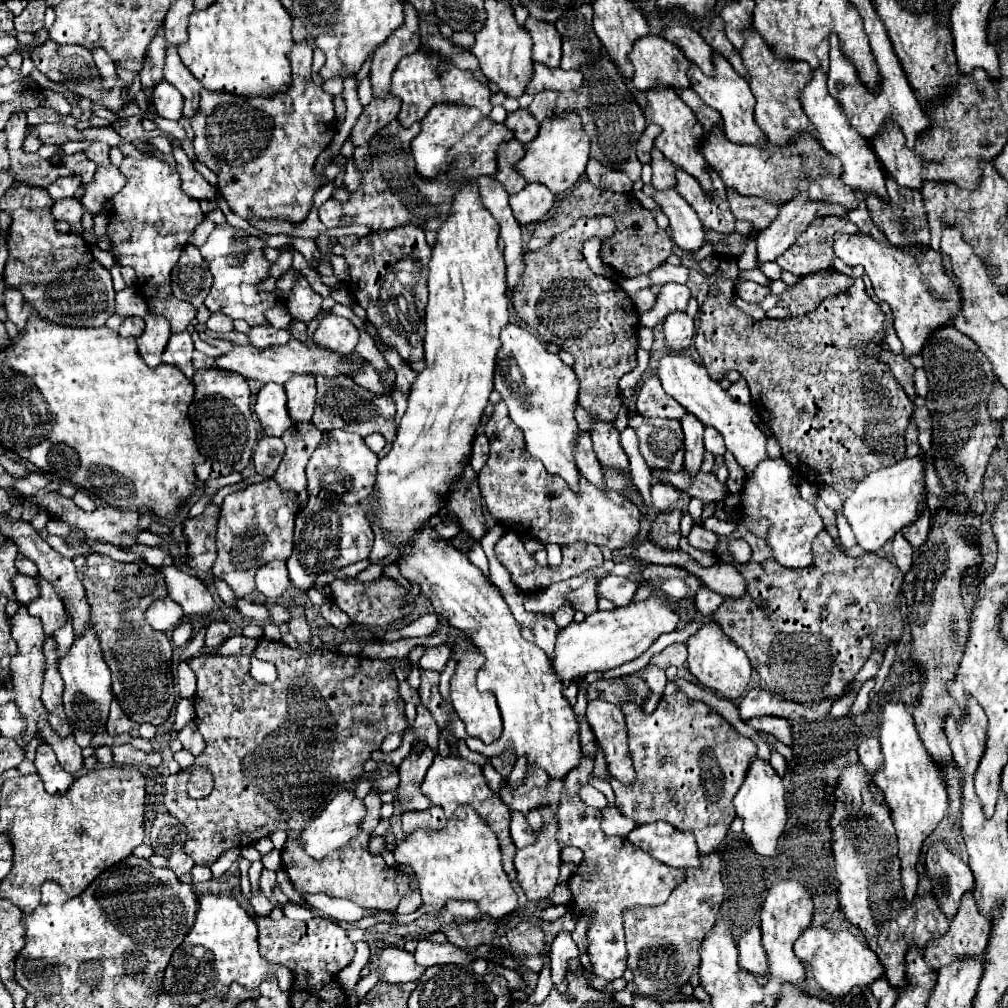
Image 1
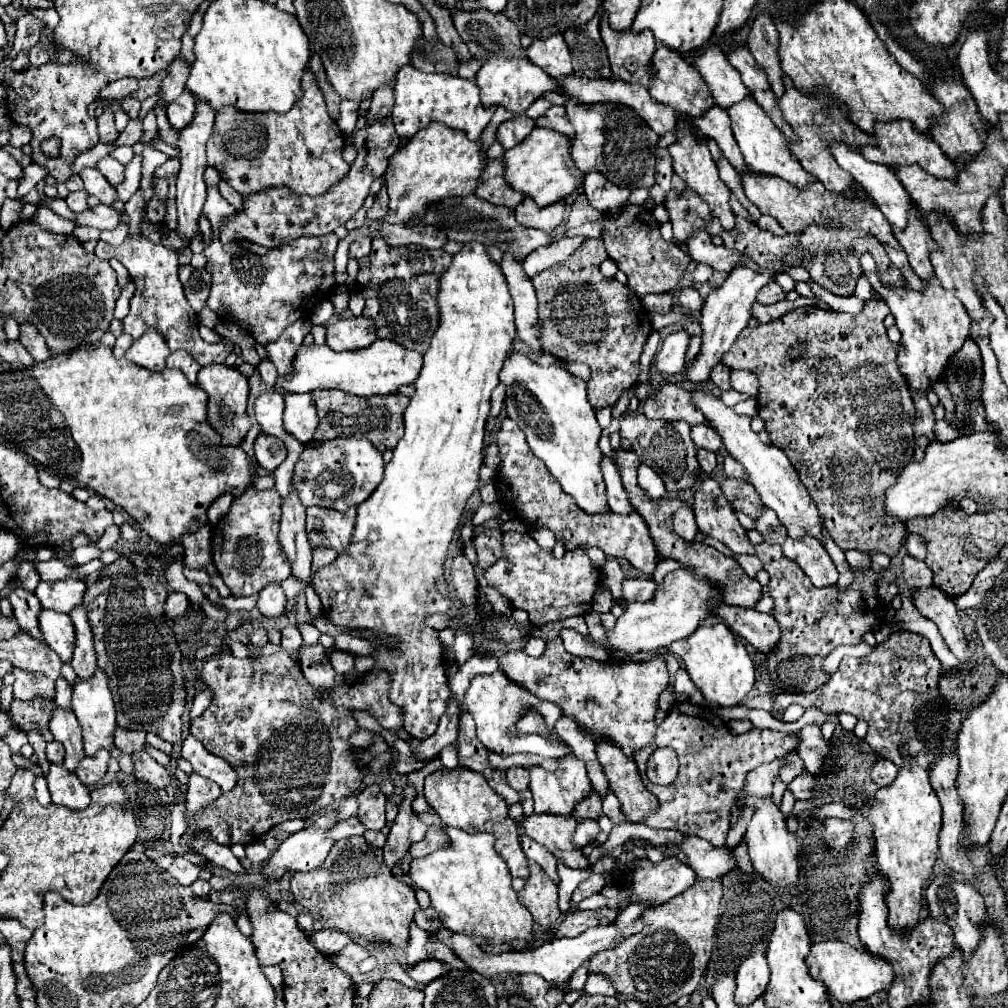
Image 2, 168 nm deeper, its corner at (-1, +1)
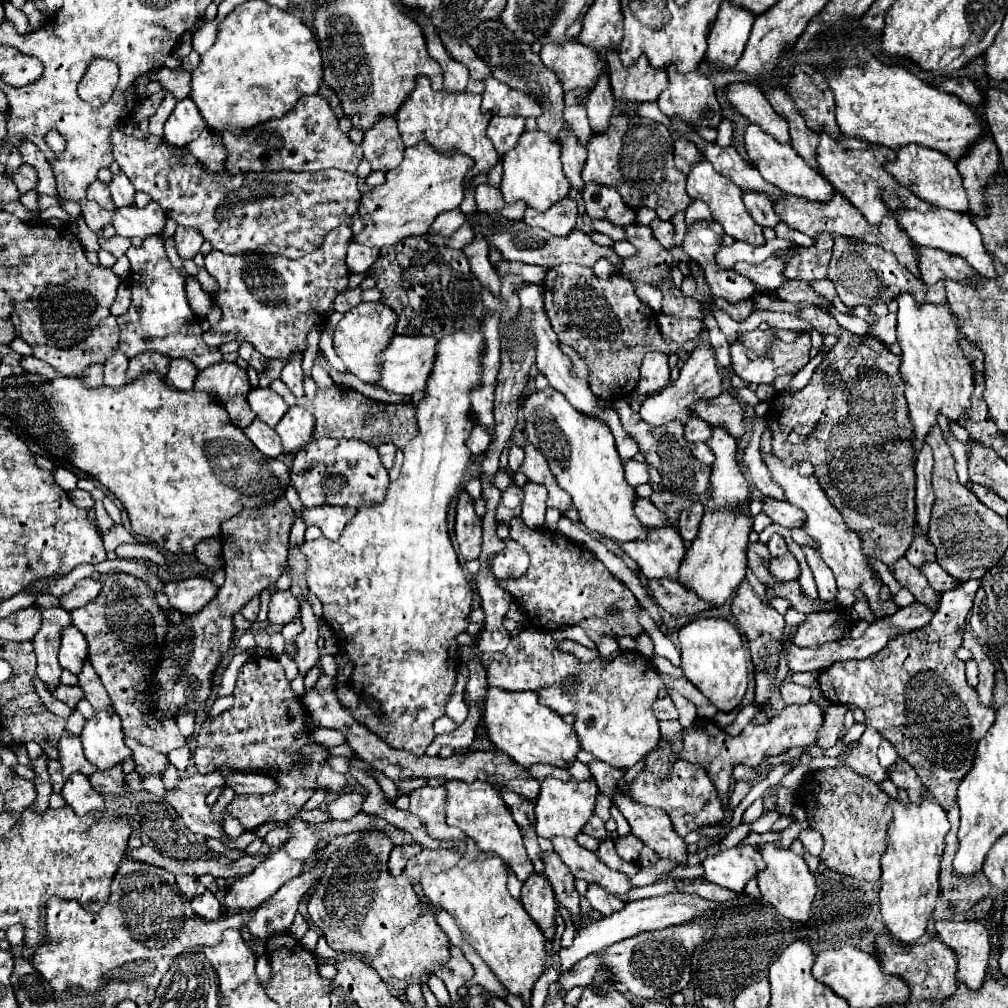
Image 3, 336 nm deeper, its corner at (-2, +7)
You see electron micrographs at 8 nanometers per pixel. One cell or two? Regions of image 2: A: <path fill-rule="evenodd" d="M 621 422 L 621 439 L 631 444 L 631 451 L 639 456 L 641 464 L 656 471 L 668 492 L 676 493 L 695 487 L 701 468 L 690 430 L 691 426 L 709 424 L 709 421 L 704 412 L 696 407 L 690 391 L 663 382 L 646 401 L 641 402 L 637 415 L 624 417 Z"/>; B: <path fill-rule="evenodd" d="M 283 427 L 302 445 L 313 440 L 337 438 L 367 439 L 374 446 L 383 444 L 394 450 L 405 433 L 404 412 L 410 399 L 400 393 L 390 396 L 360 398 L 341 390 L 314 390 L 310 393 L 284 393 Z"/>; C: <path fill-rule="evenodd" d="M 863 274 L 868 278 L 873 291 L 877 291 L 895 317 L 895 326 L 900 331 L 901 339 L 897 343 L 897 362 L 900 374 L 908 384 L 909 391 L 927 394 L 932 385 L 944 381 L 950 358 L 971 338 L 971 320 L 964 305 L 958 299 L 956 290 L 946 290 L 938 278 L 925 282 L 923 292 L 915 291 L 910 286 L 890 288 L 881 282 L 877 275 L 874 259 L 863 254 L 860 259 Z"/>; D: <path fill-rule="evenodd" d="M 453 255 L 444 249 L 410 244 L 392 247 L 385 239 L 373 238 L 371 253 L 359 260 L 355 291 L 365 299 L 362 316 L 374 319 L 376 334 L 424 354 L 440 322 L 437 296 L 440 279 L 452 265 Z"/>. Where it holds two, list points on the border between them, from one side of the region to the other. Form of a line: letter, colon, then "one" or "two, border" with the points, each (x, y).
A: two, border (639, 412), (647, 418), (664, 421), (681, 419), (691, 425)
B: two, border (309, 394), (318, 417), (318, 424), (314, 434), (315, 439)
C: one
D: one

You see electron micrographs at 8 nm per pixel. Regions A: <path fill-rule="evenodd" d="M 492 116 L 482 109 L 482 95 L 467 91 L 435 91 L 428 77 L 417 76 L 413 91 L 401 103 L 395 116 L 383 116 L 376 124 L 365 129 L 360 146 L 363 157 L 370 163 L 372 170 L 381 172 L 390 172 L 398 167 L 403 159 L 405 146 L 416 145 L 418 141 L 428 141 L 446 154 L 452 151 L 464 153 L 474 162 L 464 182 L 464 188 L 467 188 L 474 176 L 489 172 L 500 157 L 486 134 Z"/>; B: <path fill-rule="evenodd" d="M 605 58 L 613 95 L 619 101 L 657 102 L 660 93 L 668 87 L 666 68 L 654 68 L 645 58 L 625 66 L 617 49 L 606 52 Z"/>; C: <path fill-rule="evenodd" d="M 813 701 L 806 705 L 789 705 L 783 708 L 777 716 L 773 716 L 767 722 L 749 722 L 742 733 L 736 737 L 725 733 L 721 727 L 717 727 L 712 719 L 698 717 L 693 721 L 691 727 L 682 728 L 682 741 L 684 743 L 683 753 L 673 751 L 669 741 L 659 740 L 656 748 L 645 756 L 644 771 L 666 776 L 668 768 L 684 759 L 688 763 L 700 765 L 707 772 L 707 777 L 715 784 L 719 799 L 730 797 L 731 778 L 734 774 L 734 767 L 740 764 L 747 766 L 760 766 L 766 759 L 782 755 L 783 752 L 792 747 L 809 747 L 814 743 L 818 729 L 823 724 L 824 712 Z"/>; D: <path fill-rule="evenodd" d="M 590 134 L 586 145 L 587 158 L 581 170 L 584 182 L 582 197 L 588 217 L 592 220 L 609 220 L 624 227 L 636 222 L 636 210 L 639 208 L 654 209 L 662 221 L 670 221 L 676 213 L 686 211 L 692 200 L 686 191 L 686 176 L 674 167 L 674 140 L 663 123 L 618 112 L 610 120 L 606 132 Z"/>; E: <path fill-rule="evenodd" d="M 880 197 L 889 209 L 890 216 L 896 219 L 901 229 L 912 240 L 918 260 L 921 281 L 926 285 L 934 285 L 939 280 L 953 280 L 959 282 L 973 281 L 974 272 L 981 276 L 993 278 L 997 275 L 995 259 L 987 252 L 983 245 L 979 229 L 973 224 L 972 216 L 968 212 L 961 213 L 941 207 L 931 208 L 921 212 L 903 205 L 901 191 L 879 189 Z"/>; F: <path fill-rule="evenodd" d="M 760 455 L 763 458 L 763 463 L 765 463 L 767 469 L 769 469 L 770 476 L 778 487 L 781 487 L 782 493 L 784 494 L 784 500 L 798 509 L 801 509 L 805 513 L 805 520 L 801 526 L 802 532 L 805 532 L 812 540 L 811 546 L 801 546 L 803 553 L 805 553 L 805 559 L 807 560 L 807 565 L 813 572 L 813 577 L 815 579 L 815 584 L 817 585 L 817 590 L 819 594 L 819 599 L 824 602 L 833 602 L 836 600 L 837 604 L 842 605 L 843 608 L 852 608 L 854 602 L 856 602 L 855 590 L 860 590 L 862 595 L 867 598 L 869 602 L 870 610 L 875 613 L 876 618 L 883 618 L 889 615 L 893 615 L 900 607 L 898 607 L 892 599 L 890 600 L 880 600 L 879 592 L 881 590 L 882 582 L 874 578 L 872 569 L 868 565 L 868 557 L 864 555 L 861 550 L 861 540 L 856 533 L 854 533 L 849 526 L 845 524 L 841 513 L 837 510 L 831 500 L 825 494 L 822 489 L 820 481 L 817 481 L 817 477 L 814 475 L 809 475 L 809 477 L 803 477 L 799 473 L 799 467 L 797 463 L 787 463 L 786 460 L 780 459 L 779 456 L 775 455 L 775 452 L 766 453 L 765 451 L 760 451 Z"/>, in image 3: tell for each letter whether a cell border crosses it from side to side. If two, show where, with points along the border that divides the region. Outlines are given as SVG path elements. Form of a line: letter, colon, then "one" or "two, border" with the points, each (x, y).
A: two, border (394, 116), (400, 139), (406, 145)
B: one
C: one
D: two, border (584, 182), (593, 181), (613, 187), (621, 199), (635, 210)
E: two, border (913, 243), (940, 248), (946, 252), (957, 254), (974, 271)
F: two, border (814, 547), (814, 551), (832, 572), (837, 587), (836, 599)

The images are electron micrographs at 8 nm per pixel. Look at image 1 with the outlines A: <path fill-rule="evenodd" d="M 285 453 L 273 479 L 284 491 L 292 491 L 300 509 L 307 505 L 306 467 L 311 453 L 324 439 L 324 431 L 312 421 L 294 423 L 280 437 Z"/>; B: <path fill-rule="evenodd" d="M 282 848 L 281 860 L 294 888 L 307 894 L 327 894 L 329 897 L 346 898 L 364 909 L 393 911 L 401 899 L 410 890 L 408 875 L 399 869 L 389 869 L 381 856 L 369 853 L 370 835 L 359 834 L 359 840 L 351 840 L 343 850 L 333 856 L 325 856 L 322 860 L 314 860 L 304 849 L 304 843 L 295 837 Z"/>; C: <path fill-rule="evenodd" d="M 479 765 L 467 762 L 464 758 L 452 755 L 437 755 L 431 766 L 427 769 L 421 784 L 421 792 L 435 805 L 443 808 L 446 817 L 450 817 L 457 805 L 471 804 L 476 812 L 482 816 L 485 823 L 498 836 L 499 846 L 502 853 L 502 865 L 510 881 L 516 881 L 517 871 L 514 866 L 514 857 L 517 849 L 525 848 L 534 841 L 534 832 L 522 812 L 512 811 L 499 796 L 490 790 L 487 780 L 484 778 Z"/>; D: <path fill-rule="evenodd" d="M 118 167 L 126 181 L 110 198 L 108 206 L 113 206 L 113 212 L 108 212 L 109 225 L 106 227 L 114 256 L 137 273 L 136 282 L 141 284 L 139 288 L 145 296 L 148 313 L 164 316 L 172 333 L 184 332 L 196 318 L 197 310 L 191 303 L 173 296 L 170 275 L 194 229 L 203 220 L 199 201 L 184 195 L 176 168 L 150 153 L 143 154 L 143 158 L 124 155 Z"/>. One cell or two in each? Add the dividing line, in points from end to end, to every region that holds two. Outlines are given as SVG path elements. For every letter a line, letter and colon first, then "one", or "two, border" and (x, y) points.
A: one
B: one
C: two, border (512, 811), (509, 818), (509, 834), (518, 848)
D: one

